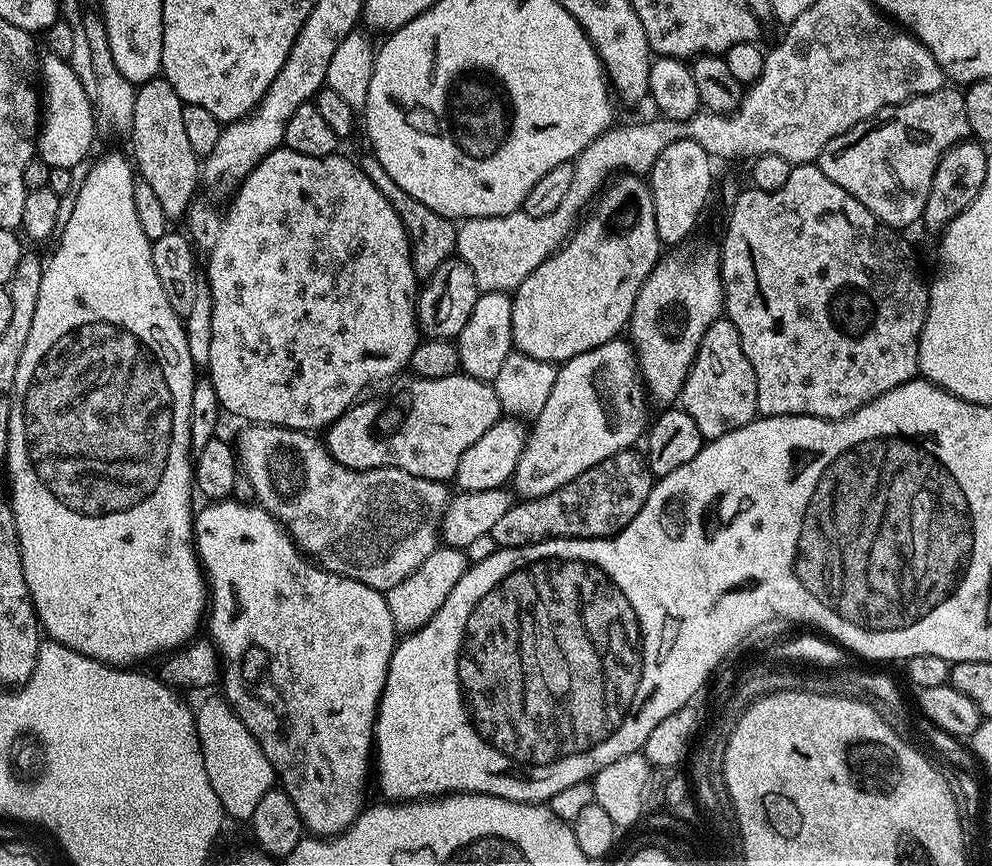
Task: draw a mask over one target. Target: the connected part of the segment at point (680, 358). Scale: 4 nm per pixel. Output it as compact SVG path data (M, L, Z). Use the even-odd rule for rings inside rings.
M676 246L665 251L660 261L650 270L638 298L634 302L632 317L626 329L630 343L636 350L636 362L640 365L640 379L647 395L652 396L660 406L668 406L679 397L686 382L686 374L698 354L702 334L710 330L715 320L721 319L724 312L724 284L720 281L720 252L712 248L688 248Z

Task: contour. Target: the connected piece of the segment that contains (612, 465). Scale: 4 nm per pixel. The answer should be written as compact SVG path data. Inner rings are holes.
M636 450L619 452L598 466L590 466L574 482L550 490L538 498L513 502L496 523L491 535L497 548L521 548L543 540L597 540L617 536L642 510L654 477L648 461Z

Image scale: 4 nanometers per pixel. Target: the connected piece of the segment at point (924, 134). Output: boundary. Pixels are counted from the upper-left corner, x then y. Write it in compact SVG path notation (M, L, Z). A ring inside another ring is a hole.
M943 86L934 93L922 94L901 104L882 108L852 129L838 134L827 142L818 163L822 174L826 174L830 182L838 182L846 194L858 198L858 202L862 202L862 206L866 206L866 210L870 210L870 214L874 214L881 224L905 230L923 217L930 182L934 178L934 170L938 170L942 154L950 146L969 139L969 136L964 92L956 86Z

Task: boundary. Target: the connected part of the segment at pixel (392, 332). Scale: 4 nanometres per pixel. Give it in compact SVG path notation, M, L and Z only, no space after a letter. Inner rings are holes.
M283 146L275 148L258 162L258 166L254 166L254 170L250 170L246 179L240 181L225 216L219 216L214 209L207 208L200 202L193 203L188 209L187 235L197 249L205 248L208 251L206 283L213 300L213 322L206 376L214 386L214 394L218 394L221 409L227 415L229 412L232 416L241 416L248 424L271 424L274 428L293 428L299 432L327 429L328 425L333 424L347 408L351 408L369 391L367 388L371 384L399 377L408 368L408 359L422 339L416 323L418 281L412 265L412 246L408 243L408 232L402 226L394 206L382 198L374 182L370 182L370 178L366 178L360 169L359 163L340 155L311 156L298 154Z

